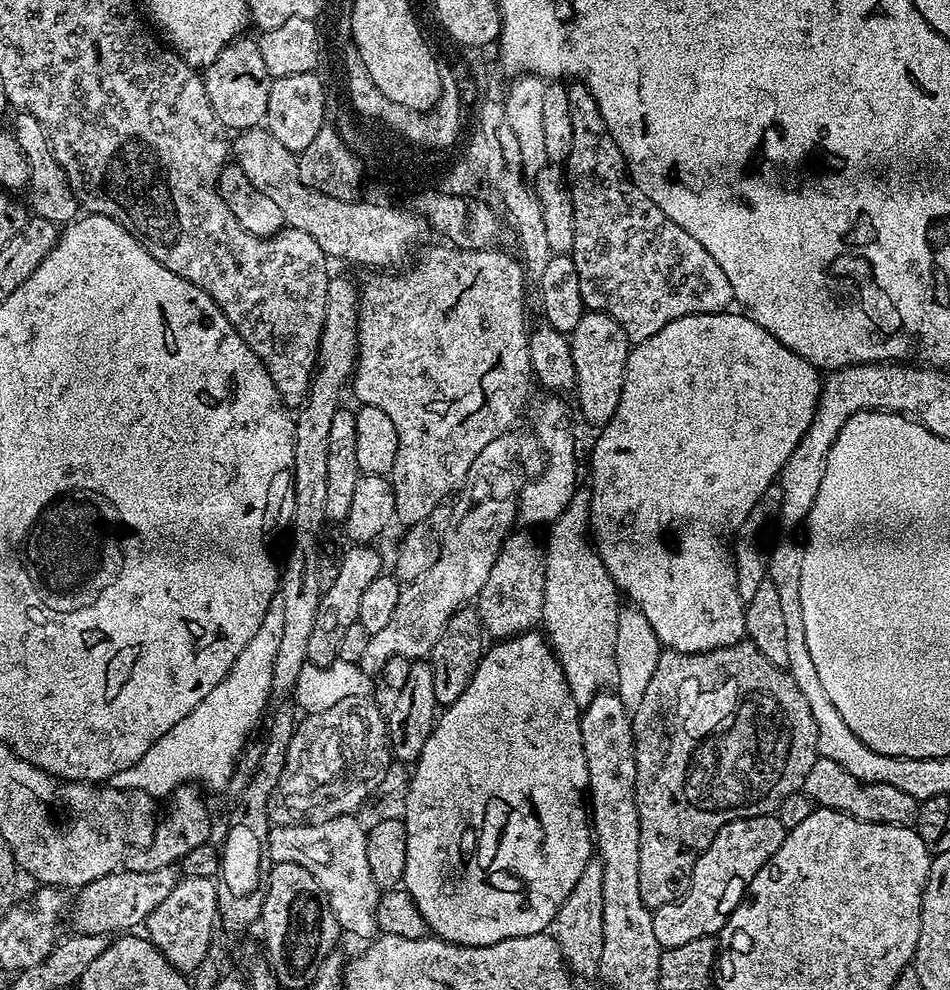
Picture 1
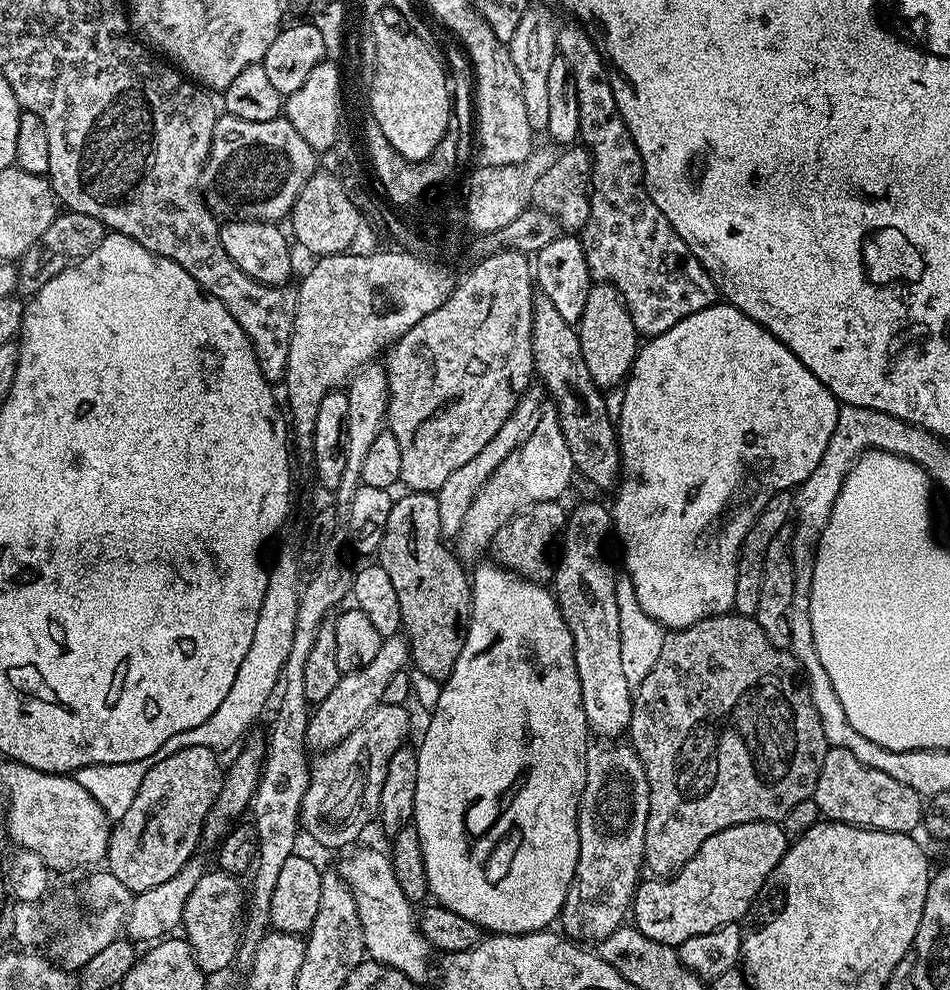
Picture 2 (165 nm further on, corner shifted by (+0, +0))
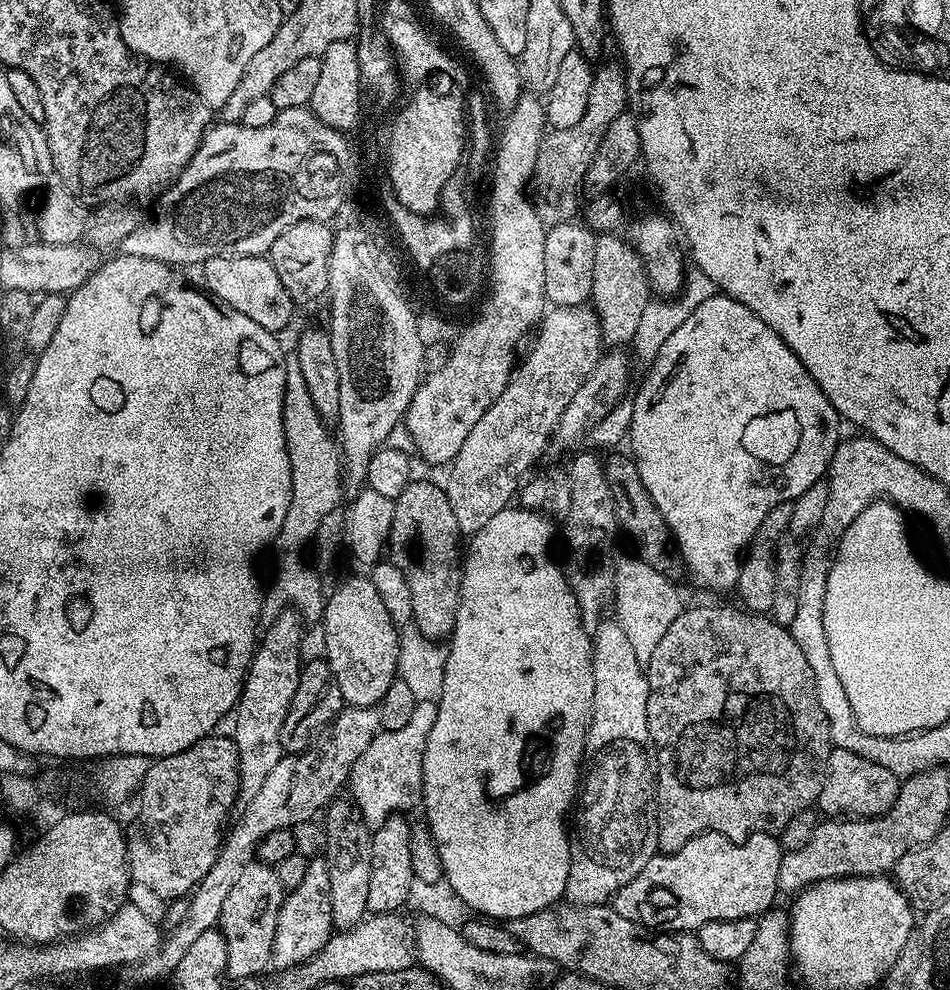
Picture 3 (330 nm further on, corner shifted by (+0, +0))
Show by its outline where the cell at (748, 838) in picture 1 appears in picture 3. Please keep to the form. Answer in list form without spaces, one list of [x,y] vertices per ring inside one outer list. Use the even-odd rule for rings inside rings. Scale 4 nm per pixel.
[[[704,832],[701,836],[690,838],[682,850],[652,856],[650,862],[638,870],[636,877],[616,892],[610,906],[622,914],[622,918],[633,920],[645,929],[663,930],[668,934],[695,933],[706,922],[759,918],[777,903],[776,896],[780,887],[778,872],[783,857],[779,839],[770,832],[755,832],[741,841],[731,840],[717,832]]]

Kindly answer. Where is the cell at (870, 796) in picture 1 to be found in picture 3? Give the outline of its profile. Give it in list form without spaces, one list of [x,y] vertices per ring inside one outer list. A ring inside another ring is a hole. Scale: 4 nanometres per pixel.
[[[833,747],[826,766],[826,778],[822,786],[818,808],[828,818],[880,816],[894,806],[900,793],[901,783],[901,777],[890,774],[886,766],[878,766],[878,762],[870,762],[870,758],[850,754],[850,750]]]

